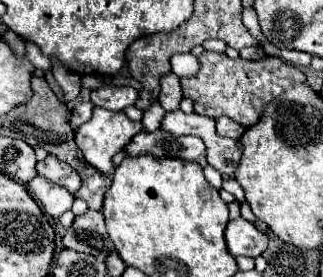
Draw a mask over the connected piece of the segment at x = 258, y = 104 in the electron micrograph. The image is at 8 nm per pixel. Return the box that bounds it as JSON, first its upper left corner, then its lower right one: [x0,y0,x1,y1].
[181,52,305,126]

